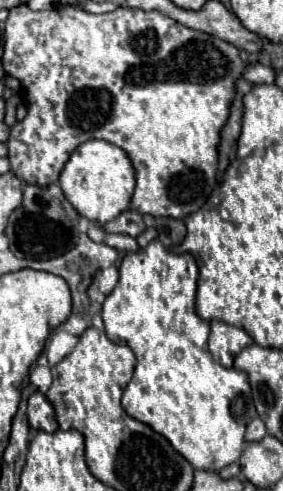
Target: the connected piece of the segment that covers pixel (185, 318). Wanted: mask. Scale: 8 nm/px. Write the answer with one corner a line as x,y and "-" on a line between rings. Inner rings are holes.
159,239
151,241
137,253
127,253
119,267
119,281
105,297
101,317
105,333
115,343
125,343
137,357
131,383
123,389
123,409
137,421
147,423
195,467
219,473
229,463
239,461
245,447
245,427
257,417
247,373
227,369
213,361
207,348
210,326
195,311
199,269
191,253
173,253

